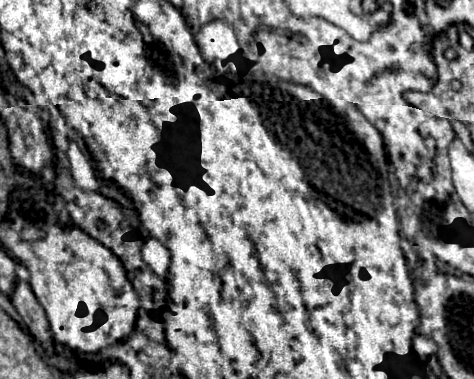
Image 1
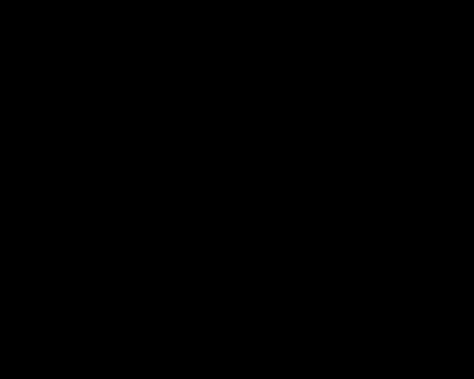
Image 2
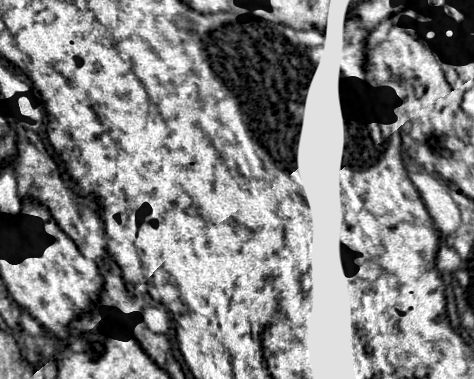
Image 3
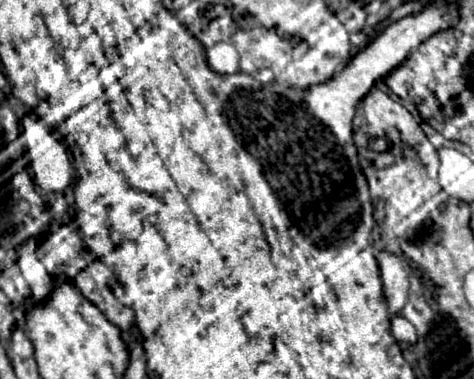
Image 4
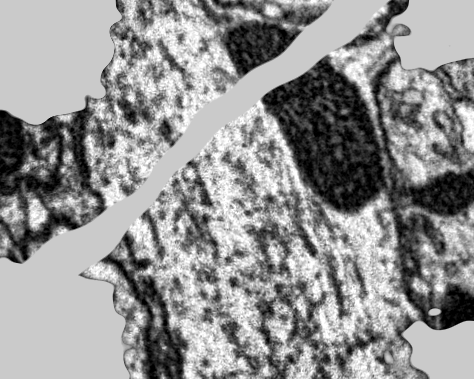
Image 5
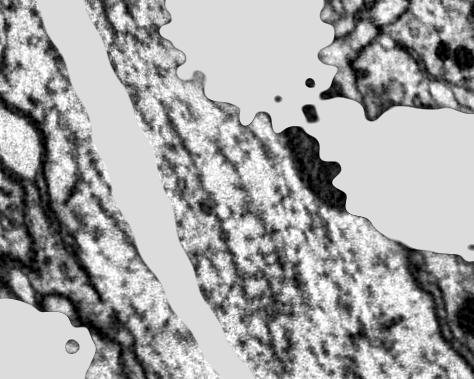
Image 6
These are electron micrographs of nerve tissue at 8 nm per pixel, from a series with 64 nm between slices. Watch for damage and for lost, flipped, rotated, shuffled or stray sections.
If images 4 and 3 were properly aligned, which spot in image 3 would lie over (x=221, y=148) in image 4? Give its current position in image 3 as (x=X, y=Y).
(x=198, y=84)

